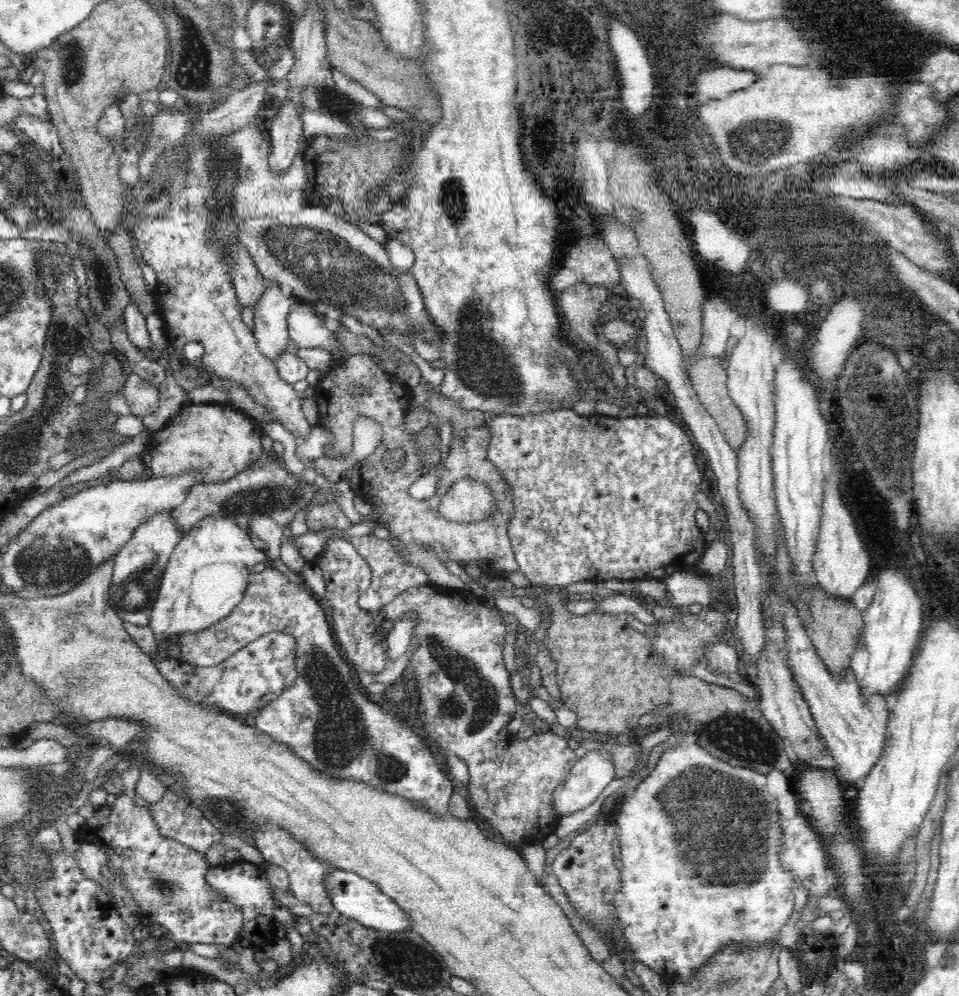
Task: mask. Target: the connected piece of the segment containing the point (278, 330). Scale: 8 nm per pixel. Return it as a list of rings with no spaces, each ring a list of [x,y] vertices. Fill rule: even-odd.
[[[265,280],[264,292],[252,306],[253,330],[258,348],[262,354],[276,362],[284,346],[288,344],[288,315],[293,297],[282,292],[275,280]]]

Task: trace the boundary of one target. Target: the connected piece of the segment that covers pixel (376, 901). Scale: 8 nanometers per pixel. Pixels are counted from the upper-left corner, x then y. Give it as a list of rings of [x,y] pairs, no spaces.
[[[336,869],[334,872],[326,874],[322,883],[324,883],[328,899],[332,901],[332,905],[340,914],[354,919],[368,928],[376,928],[376,930],[386,930],[386,932],[409,930],[408,915],[404,915],[404,911],[390,897],[380,893],[378,887],[370,880],[353,872]]]

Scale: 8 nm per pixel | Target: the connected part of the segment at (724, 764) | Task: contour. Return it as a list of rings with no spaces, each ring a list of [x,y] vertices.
[[[677,736],[677,741],[671,746],[665,746],[661,750],[659,758],[650,774],[638,783],[632,793],[625,792],[619,797],[618,810],[615,812],[614,824],[616,824],[620,847],[621,887],[615,896],[617,917],[621,920],[625,937],[631,946],[631,957],[634,960],[646,964],[652,970],[668,980],[669,975],[679,974],[682,980],[688,980],[690,974],[702,966],[716,950],[724,948],[726,944],[737,946],[762,946],[776,936],[780,936],[780,928],[786,924],[786,920],[792,914],[794,908],[794,894],[792,890],[801,884],[799,876],[792,874],[780,861],[781,848],[784,842],[781,816],[777,805],[777,798],[770,794],[767,787],[767,775],[744,768],[732,766],[727,760],[720,760],[712,753],[702,748],[697,739],[692,737]]]

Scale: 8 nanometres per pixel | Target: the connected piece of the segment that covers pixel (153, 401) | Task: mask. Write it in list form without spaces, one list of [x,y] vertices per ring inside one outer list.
[[[132,374],[123,386],[132,415],[144,419],[159,409],[159,390],[146,379]]]

